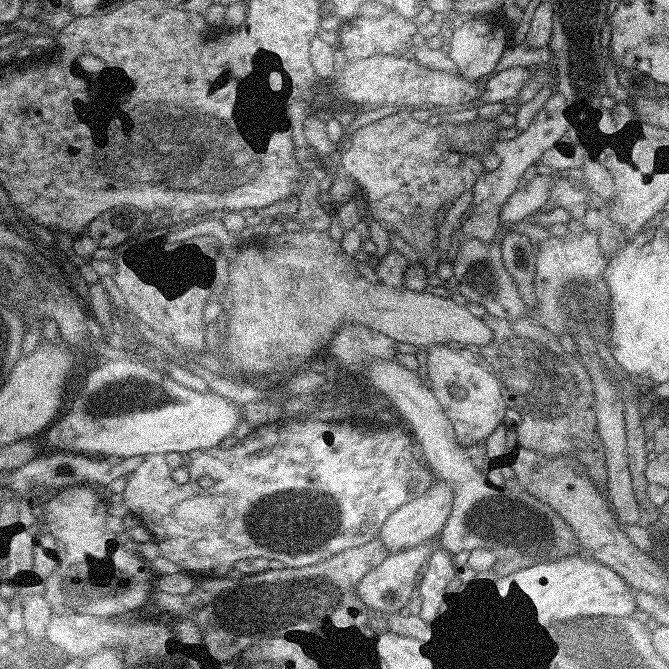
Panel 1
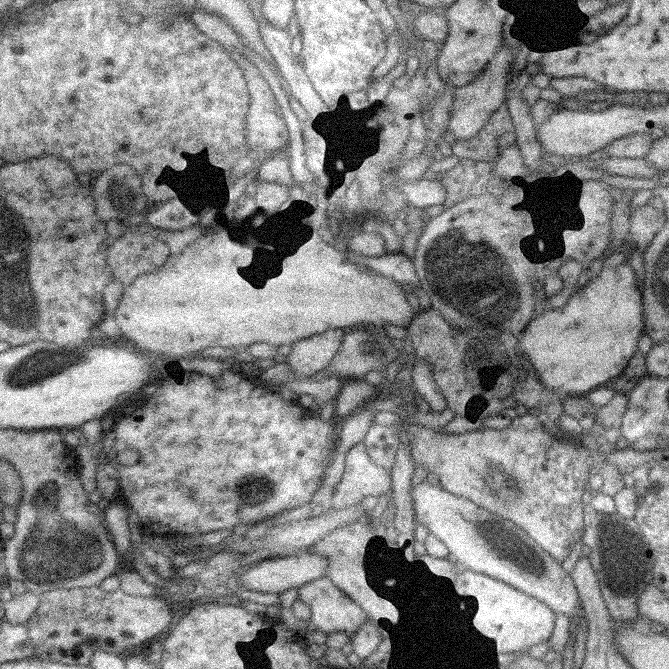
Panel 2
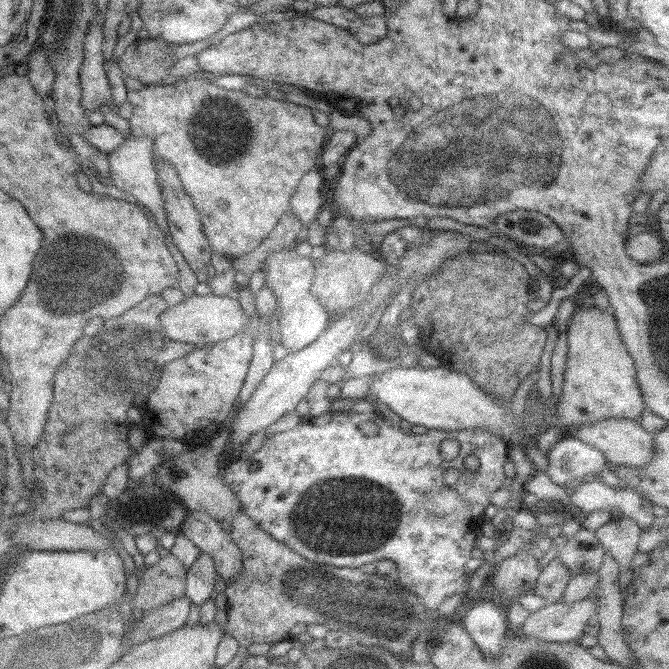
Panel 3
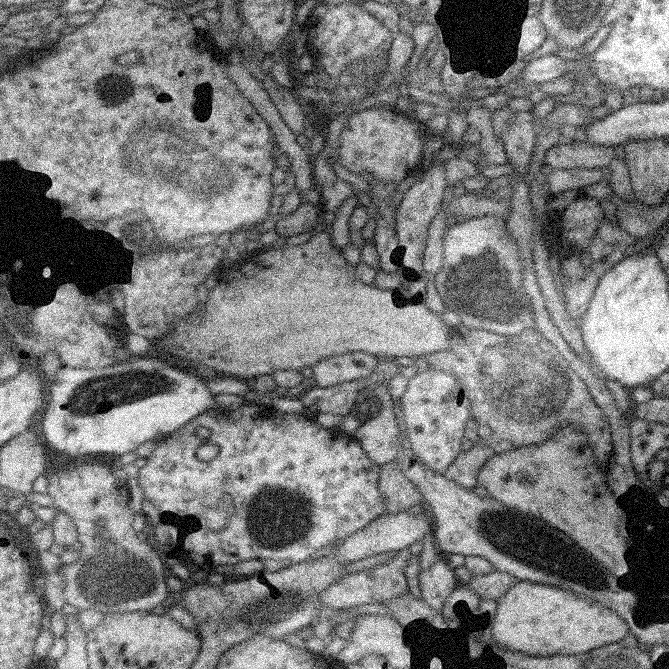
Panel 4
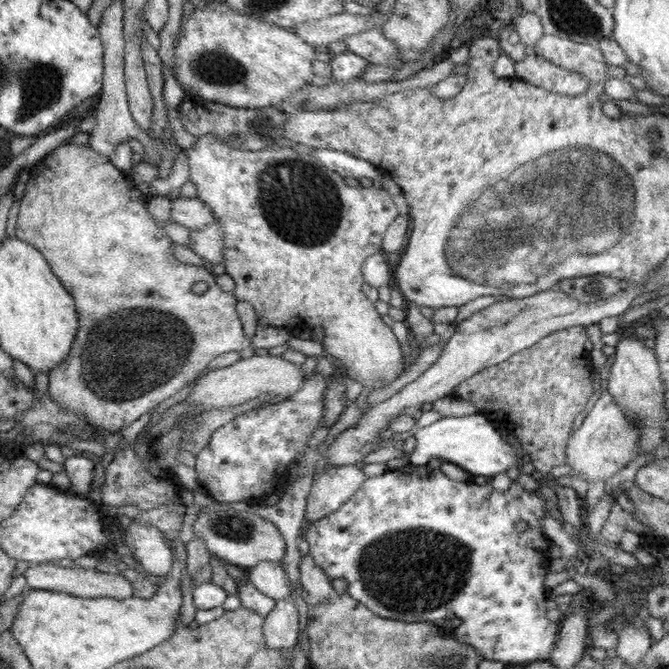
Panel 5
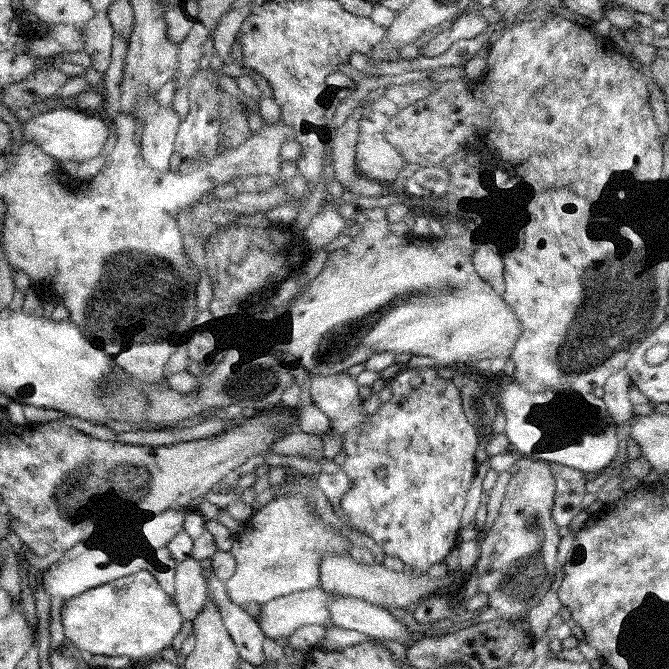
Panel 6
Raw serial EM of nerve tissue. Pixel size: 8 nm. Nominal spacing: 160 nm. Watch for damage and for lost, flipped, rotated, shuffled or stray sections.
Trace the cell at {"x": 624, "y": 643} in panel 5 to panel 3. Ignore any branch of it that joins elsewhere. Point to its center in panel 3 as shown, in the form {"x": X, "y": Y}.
{"x": 553, "y": 580}

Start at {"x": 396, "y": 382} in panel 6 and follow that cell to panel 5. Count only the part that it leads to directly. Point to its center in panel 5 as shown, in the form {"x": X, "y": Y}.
{"x": 419, "y": 549}

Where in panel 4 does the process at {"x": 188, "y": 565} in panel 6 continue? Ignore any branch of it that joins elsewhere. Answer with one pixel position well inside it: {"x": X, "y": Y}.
{"x": 492, "y": 586}

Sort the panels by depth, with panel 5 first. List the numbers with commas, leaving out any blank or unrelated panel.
5, 3, 1, 4, 2, 6

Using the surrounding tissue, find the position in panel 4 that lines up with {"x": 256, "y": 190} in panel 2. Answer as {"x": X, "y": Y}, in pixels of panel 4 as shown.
{"x": 268, "y": 219}

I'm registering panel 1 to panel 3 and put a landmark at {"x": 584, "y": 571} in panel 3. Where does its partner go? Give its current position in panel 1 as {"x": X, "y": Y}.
{"x": 22, "y": 564}

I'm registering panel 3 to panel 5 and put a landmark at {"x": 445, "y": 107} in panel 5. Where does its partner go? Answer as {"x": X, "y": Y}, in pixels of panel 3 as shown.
{"x": 374, "y": 37}

